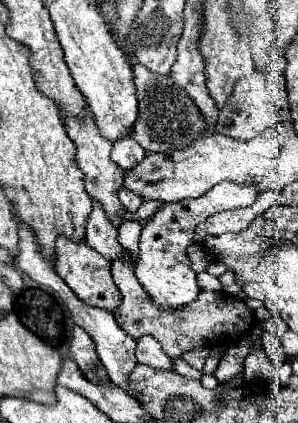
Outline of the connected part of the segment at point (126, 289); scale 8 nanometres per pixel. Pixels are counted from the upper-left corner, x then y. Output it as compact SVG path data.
M117 260L111 266L111 274L123 296L121 306L115 314L117 324L133 340L139 340L145 334L153 336L163 346L163 352L171 358L179 358L183 352L189 352L193 348L231 344L237 338L249 334L249 330L253 328L253 322L255 322L253 312L245 306L245 302L235 300L227 292L199 292L199 298L189 306L185 306L185 310L173 310L173 314L165 314L163 310L157 310L157 306L149 302L149 296L145 294L139 280L135 278L133 266Z

